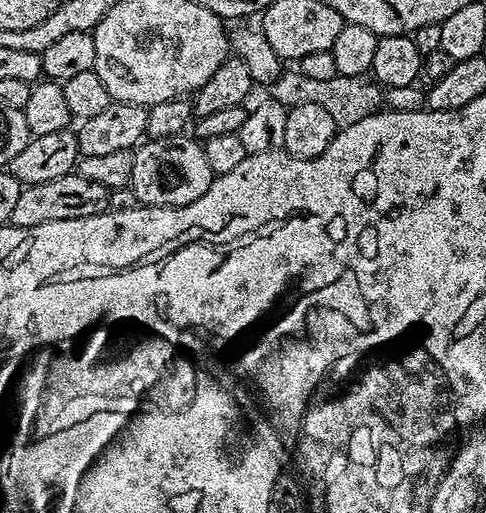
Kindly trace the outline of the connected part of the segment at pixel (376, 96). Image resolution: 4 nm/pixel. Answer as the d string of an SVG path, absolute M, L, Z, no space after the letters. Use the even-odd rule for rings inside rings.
M286 69L275 83L269 84L268 91L271 100L279 102L287 109L296 105L320 105L320 109L326 110L340 129L356 125L356 121L364 121L364 117L372 117L384 107L383 88L366 75L356 77L337 75L329 81L316 81L312 77L304 77L304 73L296 69Z

